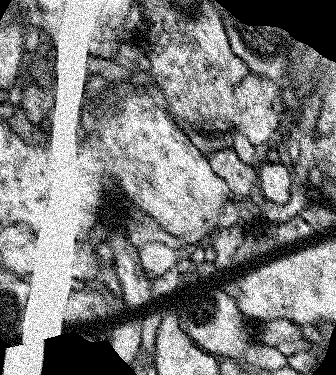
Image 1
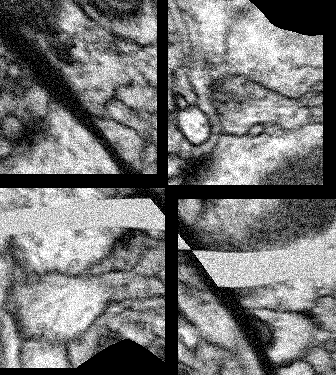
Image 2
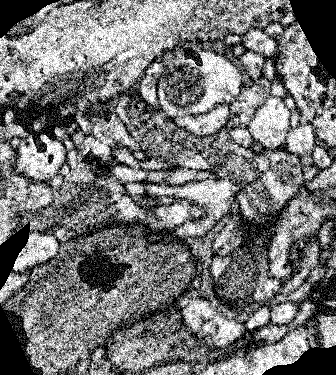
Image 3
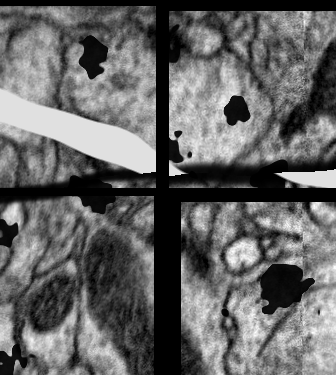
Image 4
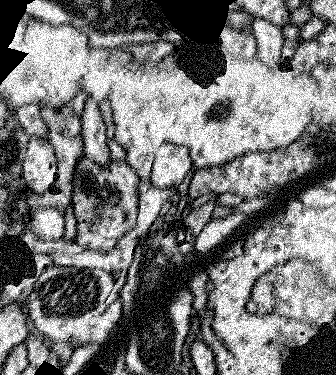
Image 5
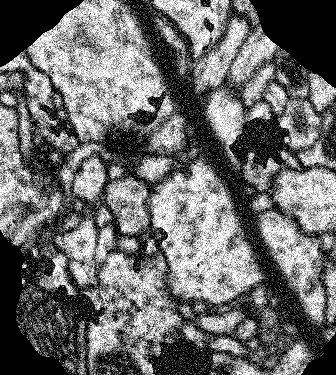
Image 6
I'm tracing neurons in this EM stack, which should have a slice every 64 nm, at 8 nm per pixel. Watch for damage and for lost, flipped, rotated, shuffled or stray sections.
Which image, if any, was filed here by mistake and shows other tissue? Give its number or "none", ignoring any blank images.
3

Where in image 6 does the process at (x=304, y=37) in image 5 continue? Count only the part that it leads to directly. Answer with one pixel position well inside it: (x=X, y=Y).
(x=196, y=339)

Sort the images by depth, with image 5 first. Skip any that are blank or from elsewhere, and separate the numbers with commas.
5, 4, 2, 6, 1

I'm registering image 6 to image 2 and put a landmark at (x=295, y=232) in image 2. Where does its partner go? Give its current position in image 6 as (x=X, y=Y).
(x=105, y=44)

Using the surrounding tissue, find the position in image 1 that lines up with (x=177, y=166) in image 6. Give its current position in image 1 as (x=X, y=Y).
(x=211, y=218)

